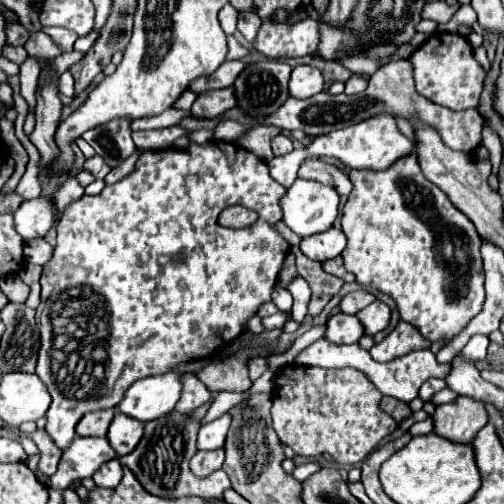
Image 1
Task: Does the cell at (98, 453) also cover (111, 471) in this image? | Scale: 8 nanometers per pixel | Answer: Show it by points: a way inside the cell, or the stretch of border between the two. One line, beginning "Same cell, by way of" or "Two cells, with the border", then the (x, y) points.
Two cells, with the border (92, 478), (93, 475), (95, 475), (95, 473), (99, 471), (99, 469), (105, 463), (107, 463), (107, 461), (110, 461), (111, 459), (118, 459)

